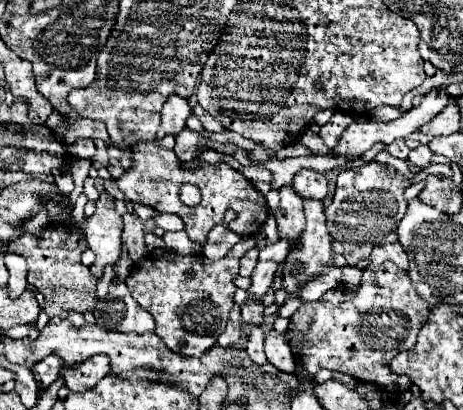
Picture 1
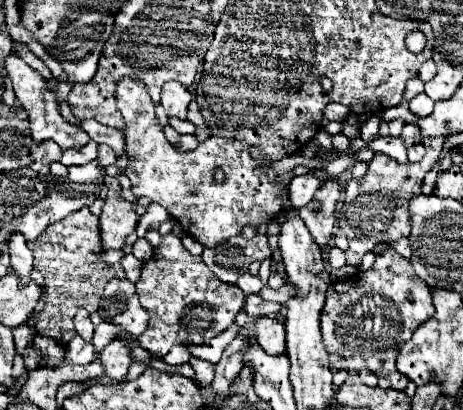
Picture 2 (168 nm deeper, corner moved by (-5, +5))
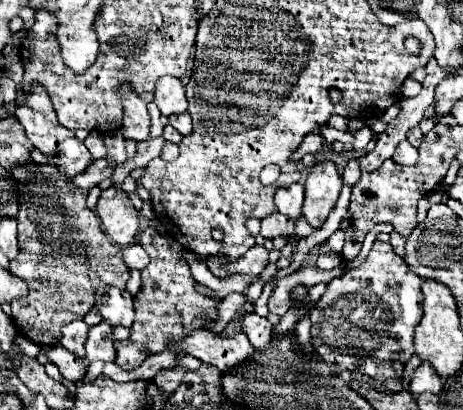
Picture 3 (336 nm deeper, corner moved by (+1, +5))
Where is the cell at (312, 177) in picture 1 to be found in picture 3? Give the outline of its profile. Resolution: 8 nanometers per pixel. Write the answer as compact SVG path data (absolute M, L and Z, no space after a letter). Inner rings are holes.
M293 183L291 187L281 187L275 193L275 205L279 213L299 219L301 217L301 201L303 201L303 183Z

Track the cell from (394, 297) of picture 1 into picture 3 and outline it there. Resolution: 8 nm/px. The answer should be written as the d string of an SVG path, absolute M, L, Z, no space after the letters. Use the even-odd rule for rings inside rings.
M375 241L371 253L357 269L349 269L341 277L329 281L327 291L315 303L311 311L311 343L317 355L329 365L331 373L341 373L343 369L365 373L373 379L387 383L391 393L401 391L401 381L397 379L391 367L393 353L407 353L407 359L413 355L413 331L423 317L423 297L421 297L421 279L405 265L405 261L395 255L391 243Z

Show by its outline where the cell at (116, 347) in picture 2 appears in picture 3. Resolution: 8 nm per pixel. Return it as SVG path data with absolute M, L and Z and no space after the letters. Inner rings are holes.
M131 343L131 345L123 345L121 349L117 349L117 357L115 357L115 365L119 365L125 371L135 369L137 365L141 365L147 357L147 349L143 345Z

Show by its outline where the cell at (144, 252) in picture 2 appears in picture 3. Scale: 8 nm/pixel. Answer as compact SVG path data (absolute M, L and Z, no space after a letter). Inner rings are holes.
M139 243L127 245L123 249L123 259L125 259L129 269L143 269L149 263L149 255L145 253L145 249Z

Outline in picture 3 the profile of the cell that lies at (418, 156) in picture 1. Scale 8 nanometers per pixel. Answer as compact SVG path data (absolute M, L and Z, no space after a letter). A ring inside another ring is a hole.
M401 141L391 159L399 165L415 165L415 147L409 141Z

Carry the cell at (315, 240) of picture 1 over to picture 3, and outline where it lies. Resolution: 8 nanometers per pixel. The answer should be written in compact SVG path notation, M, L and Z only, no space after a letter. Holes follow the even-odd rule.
M319 161L313 165L305 181L303 219L313 227L323 227L327 215L333 211L341 193L343 179L333 161Z

